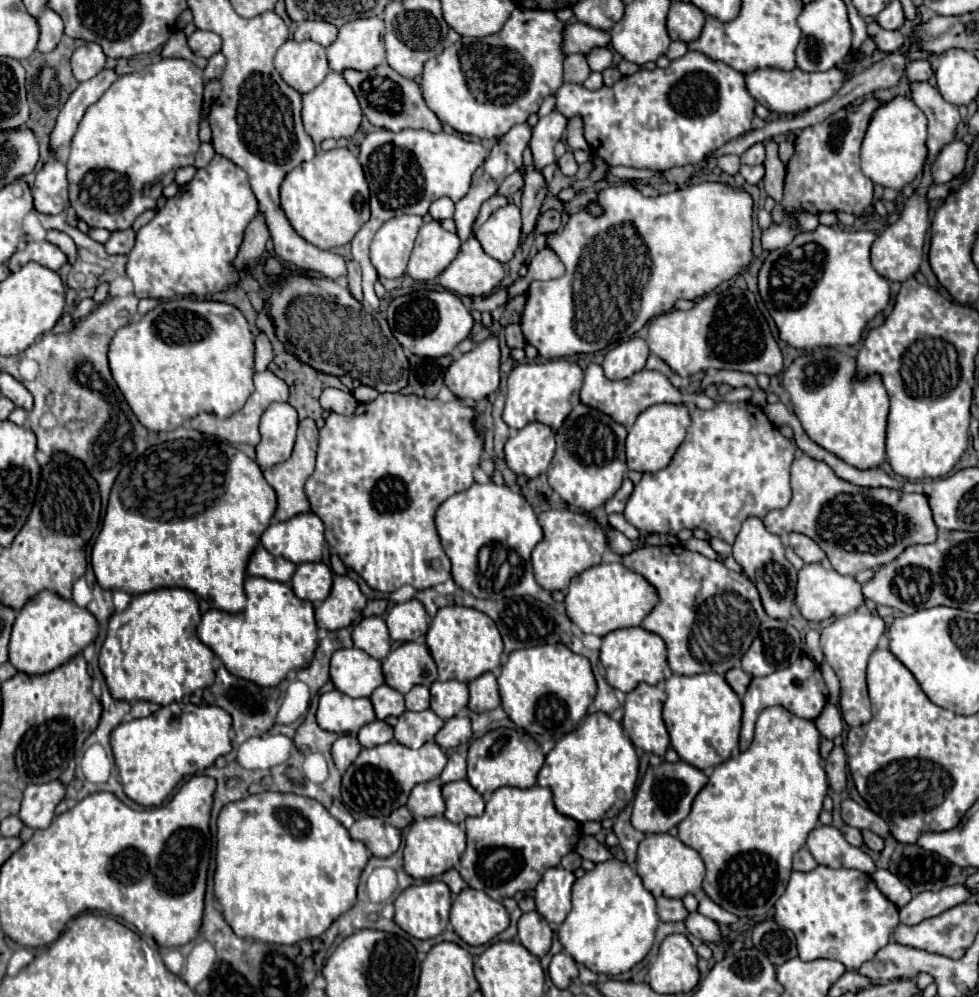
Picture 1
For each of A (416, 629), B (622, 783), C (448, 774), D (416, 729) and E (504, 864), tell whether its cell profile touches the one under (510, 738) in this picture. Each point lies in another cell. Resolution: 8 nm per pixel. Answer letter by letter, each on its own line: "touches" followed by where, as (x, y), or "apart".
A: apart
B: touches (539, 769)
C: touches (466, 768)
D: apart
E: touches (511, 786)

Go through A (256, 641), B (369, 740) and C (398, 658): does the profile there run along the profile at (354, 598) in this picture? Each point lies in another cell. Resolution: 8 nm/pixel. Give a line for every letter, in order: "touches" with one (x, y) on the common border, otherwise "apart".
A: touches (314, 617)
B: apart
C: apart

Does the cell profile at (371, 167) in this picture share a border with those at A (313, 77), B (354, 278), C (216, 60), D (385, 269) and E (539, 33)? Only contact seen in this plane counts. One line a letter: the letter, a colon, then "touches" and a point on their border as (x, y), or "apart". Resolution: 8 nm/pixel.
A: apart
B: touches (361, 275)
C: apart
D: touches (377, 231)
E: touches (477, 139)

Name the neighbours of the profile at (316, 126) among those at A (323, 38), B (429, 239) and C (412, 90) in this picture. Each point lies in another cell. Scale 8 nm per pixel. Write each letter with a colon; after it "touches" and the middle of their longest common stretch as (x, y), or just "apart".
A: apart
B: apart
C: touches (354, 95)

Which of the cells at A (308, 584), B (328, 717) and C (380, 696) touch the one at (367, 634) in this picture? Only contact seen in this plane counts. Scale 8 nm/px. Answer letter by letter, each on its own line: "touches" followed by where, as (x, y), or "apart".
A: apart
B: apart
C: apart

